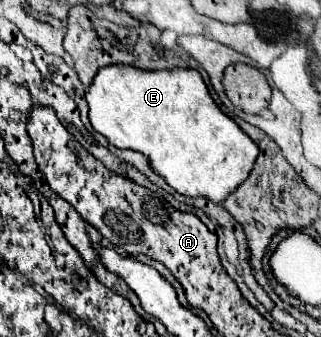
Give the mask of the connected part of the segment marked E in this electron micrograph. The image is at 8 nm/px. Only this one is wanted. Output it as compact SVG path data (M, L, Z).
M109 65L95 75L85 99L89 103L89 119L95 131L105 135L115 147L133 149L149 157L151 167L163 175L175 191L187 197L205 197L215 203L225 201L229 193L249 177L259 155L257 143L231 117L221 113L197 69L143 71L133 65Z

